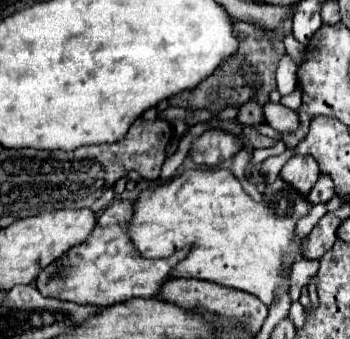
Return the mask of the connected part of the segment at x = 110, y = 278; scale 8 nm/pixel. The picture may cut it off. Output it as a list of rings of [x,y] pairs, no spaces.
[[[112,201],[112,205],[100,213],[94,231],[84,243],[74,245],[58,261],[42,269],[36,279],[38,291],[46,297],[72,303],[94,303],[96,307],[108,307],[134,297],[156,297],[162,283],[168,279],[170,269],[188,255],[190,247],[184,247],[166,259],[140,257],[126,235],[126,225],[132,211],[132,201]]]

